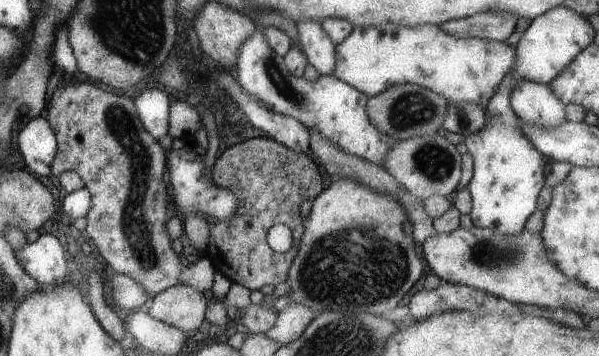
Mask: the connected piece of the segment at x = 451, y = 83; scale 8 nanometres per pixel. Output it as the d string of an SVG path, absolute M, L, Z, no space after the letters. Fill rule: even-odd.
M395 24L379 26L379 28L353 28L343 42L335 46L335 70L331 76L353 86L367 97L373 97L395 84L417 84L447 101L460 104L475 102L477 106L487 107L487 102L499 88L503 76L515 66L515 47L506 42L495 40L455 38L437 26L417 26L403 28Z

